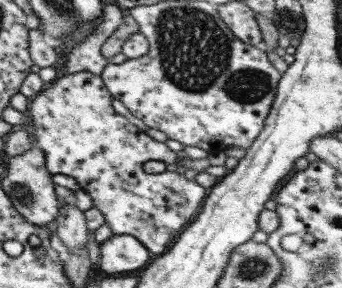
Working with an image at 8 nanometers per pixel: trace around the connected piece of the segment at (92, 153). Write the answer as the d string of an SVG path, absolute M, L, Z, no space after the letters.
M83 71L64 76L49 84L38 98L31 102L29 110L33 118L33 137L46 153L49 171L53 175L65 174L76 178L94 201L94 206L104 214L106 223L111 226L115 235L131 234L145 243L146 248L155 257L161 256L181 237L178 236L180 230L186 230L188 224L201 213L210 190L194 179L188 180L183 175L182 168L163 173L146 172L144 164L150 160L181 166L182 153L170 150L164 142L150 138L146 131L134 126L126 116L117 114L112 106L114 99L101 75Z

